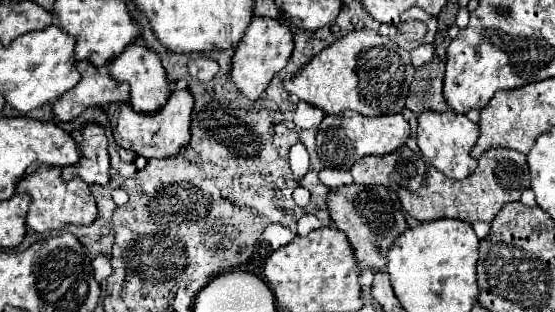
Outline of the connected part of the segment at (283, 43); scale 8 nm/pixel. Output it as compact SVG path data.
M253 17L233 55L231 77L237 89L243 91L243 95L249 99L259 99L267 89L269 81L275 77L275 73L279 73L285 67L291 51L293 51L293 33L289 31L289 27L271 17Z

